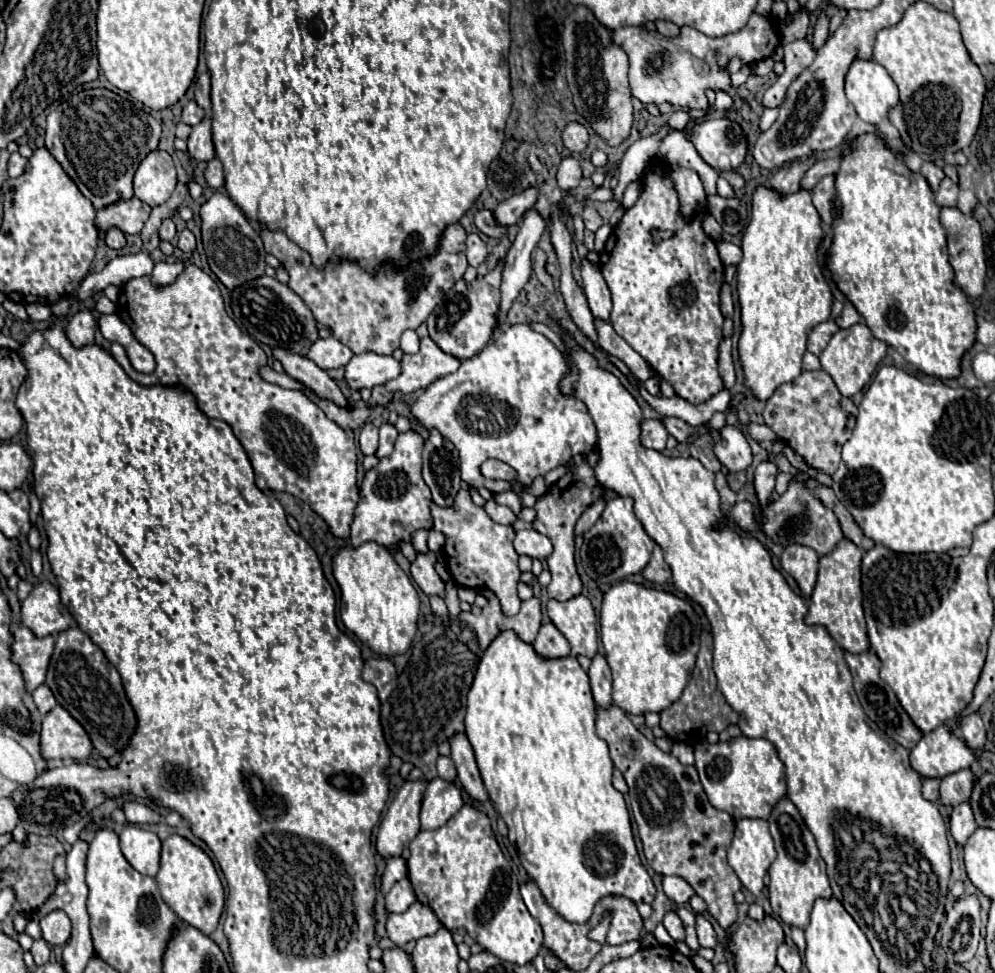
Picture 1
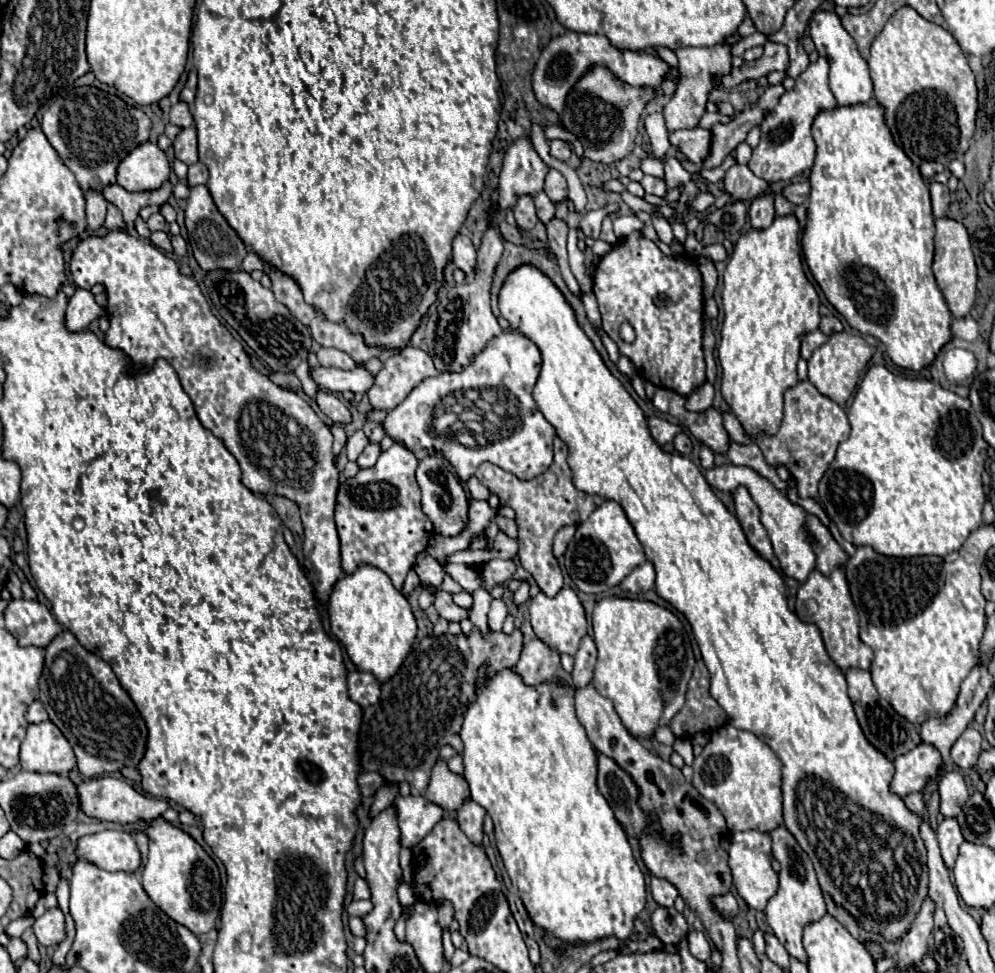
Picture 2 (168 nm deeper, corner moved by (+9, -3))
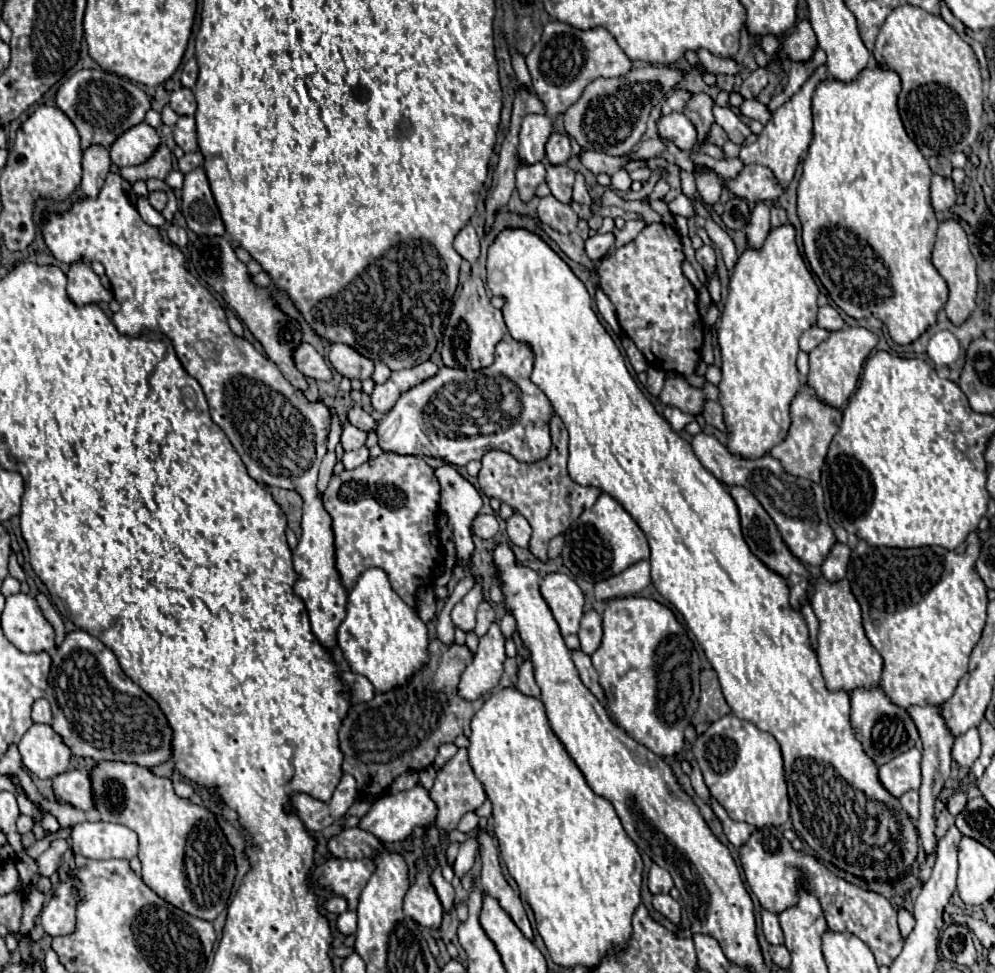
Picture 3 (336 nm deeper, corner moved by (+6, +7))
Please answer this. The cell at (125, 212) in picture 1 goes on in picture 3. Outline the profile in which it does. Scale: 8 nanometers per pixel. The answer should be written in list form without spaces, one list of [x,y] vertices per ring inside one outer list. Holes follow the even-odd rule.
[[[162,144],[150,160],[146,160],[146,162],[140,164],[140,166],[120,168],[118,174],[120,174],[126,182],[134,184],[134,182],[138,182],[138,180],[146,182],[148,178],[166,180],[166,176],[170,174],[170,170],[172,170],[172,152]]]

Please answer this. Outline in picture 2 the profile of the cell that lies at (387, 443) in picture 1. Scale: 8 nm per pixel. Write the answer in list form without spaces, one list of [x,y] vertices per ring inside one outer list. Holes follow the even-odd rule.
[[[369,444],[369,446],[361,452],[361,456],[357,458],[357,466],[359,466],[359,468],[371,468],[371,466],[377,462],[379,454],[381,454],[379,444]]]

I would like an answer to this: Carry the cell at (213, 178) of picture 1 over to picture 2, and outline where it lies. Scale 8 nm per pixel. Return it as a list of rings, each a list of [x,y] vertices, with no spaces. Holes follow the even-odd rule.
[[[197,162],[197,164],[191,164],[189,166],[189,172],[187,172],[187,186],[197,186],[197,184],[205,184],[209,180],[209,170],[205,164]]]

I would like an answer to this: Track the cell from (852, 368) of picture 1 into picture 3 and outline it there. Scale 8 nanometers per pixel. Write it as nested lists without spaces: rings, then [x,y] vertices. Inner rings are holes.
[[[862,326],[856,328],[842,328],[836,332],[830,332],[830,338],[826,342],[822,342],[820,346],[816,346],[810,352],[810,374],[808,374],[808,384],[814,386],[816,394],[830,406],[844,406],[850,398],[850,394],[854,392],[860,372],[862,372],[862,364],[868,358],[868,354],[874,350],[874,346],[878,344],[878,336]]]

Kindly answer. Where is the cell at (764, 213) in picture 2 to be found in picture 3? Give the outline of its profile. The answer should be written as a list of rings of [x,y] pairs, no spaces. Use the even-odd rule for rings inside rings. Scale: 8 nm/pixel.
[[[758,202],[756,208],[752,210],[752,216],[750,216],[750,222],[746,226],[746,232],[748,232],[748,246],[750,248],[760,248],[766,234],[770,230],[770,208],[768,204],[764,202]]]

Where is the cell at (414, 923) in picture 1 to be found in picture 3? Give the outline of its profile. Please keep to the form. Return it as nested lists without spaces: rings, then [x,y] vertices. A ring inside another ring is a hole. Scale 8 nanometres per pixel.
[[[346,910],[344,914],[338,916],[338,928],[340,928],[340,932],[344,932],[346,936],[348,936],[348,934],[354,934],[354,924],[356,924],[356,912],[354,912],[354,910]]]

